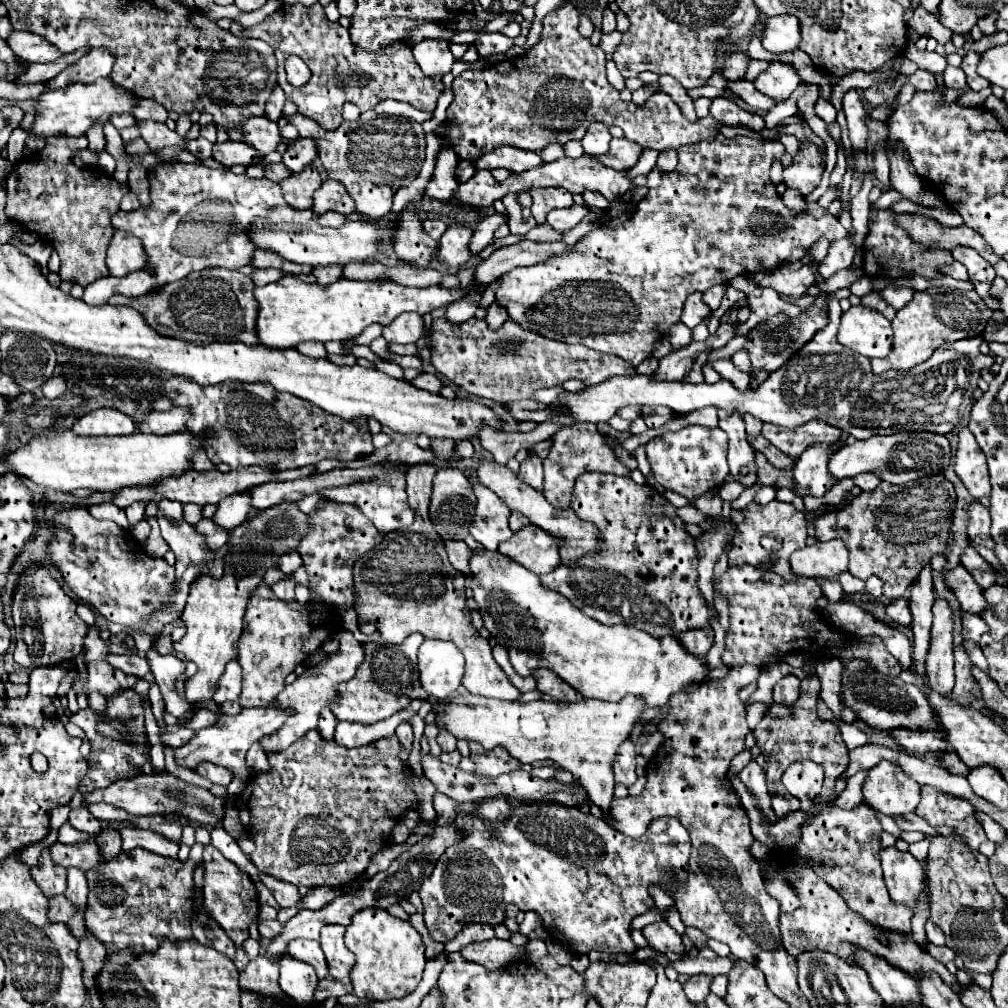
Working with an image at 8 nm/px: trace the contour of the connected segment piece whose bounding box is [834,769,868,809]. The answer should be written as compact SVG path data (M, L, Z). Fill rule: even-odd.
M864 769L858 771L856 775L852 775L852 777L848 779L846 789L838 795L838 799L836 799L834 803L840 805L842 809L852 809L852 807L860 805L860 803L862 803L862 785L864 785L866 775L868 775L868 771L864 771Z

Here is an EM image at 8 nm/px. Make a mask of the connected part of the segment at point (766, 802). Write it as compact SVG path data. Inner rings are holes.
M750 761L742 771L740 771L740 779L744 781L744 785L756 793L758 797L758 807L766 813L766 817L770 821L776 821L776 815L770 807L770 797L768 797L768 791L766 791L766 779L764 779L764 769L756 763L756 761Z

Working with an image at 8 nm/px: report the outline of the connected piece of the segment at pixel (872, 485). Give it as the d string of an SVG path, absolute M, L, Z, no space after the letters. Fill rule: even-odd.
M860 473L860 475L854 477L854 483L856 483L862 491L874 491L882 481L880 481L876 475L872 475L872 473Z

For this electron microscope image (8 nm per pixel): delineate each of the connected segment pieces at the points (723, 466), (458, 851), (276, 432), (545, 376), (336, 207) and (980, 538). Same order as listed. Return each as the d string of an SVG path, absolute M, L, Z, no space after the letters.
M688 425L676 433L664 433L660 437L654 437L646 445L646 457L650 461L652 473L656 475L656 481L664 489L676 491L686 499L690 499L692 503L694 497L716 489L728 475L726 449L728 449L728 435L722 429Z
M486 797L486 799L474 801L474 803L478 805L476 813L460 811L454 817L454 825L462 833L462 839L444 851L444 855L436 861L434 871L430 873L430 877L420 887L420 897L422 897L422 903L424 903L424 921L426 921L430 939L434 939L434 941L448 943L470 923L498 925L498 923L504 921L504 903L514 903L514 905L518 905L520 911L536 911L542 919L544 929L556 941L560 941L568 951L574 951L574 953L580 953L580 955L588 953L590 949L604 951L604 953L632 953L636 949L636 945L630 939L630 921L636 915L642 915L650 909L656 909L658 913L666 915L666 911L660 911L656 907L648 887L658 885L658 881L660 881L660 877L664 877L664 873L672 873L672 881L674 881L668 895L672 895L672 889L676 889L676 885L684 885L684 881L688 881L688 871L686 869L688 869L688 857L690 857L690 835L680 825L680 821L676 821L672 817L660 817L660 819L652 821L652 825L648 825L648 831L640 839L630 839L630 837L614 831L604 819L594 817L590 811L584 813L580 807L568 807L568 805L562 805L562 803L522 803L522 805L514 807L514 805L510 805L510 797Z
M170 375L162 391L174 401L174 405L186 405L192 409L192 417L186 423L188 431L200 433L204 427L216 431L214 437L204 443L208 459L216 465L226 463L230 469L260 465L284 471L314 465L324 459L350 463L374 453L372 435L364 417L356 421L340 421L340 417L320 413L316 405L300 401L290 393L276 393L266 383L224 381L224 385L216 387L198 387L186 377Z
M476 317L460 325L452 325L448 319L434 319L432 345L432 365L448 381L472 395L492 399L498 405L508 405L518 399L532 399L536 391L562 385L568 379L582 379L586 385L598 385L608 377L636 375L636 367L616 355L528 333L510 319L496 331L488 327L486 319Z
M326 179L314 195L314 211L316 213L338 211L344 215L352 215L352 213L356 213L356 203L348 195L348 189L344 189L344 185L340 185L340 181Z
M974 501L968 509L968 535L970 539L976 543L976 545L982 545L986 549L992 549L996 547L996 543L992 541L992 535L990 535L990 525L992 525L992 519L990 519L990 513L988 509L980 503L980 501Z

